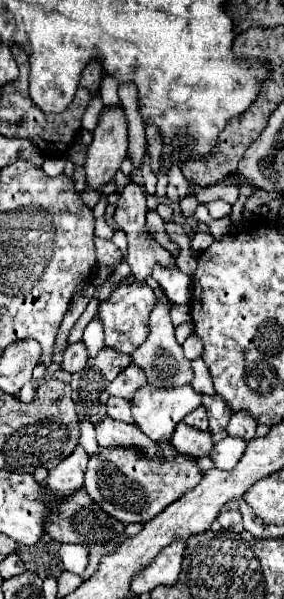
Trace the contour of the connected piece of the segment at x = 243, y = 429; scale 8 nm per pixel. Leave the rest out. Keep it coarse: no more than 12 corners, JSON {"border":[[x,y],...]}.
{"border":[[240,411],[228,421],[230,437],[256,437],[256,421]]}

